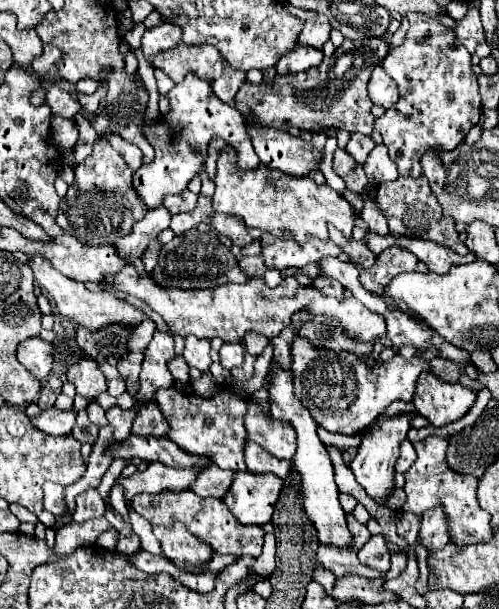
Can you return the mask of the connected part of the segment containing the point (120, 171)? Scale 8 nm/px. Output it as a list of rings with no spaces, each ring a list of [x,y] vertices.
[[[105,140],[93,144],[93,152],[75,168],[75,182],[61,202],[57,224],[87,246],[105,246],[133,232],[133,224],[147,214],[147,206],[131,184],[131,170]]]

